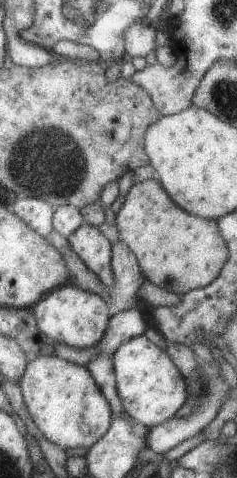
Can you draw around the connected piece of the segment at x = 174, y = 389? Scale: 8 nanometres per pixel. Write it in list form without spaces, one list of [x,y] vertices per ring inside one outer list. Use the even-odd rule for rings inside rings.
[[[145,335],[123,341],[112,356],[117,393],[123,409],[136,423],[147,428],[170,421],[188,401],[186,378],[179,372],[171,357],[151,343]]]

